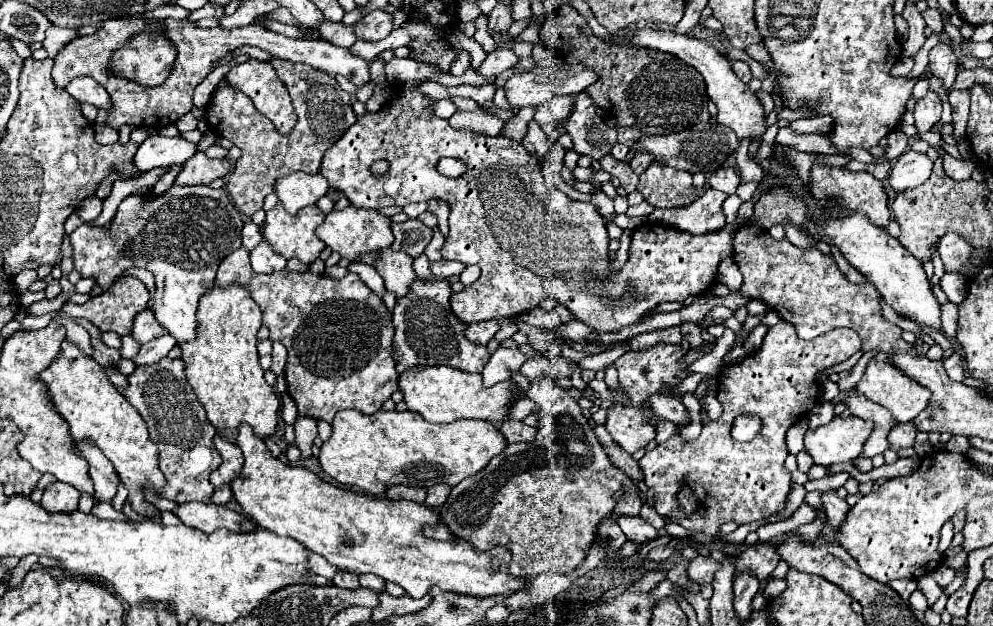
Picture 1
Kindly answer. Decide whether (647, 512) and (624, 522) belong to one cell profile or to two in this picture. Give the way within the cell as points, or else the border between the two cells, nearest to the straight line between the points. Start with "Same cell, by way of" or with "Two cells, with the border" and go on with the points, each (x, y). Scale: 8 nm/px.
Two cells, with the border (640, 515), (645, 520), (647, 520), (647, 522), (650, 522), (656, 529), (660, 531)

